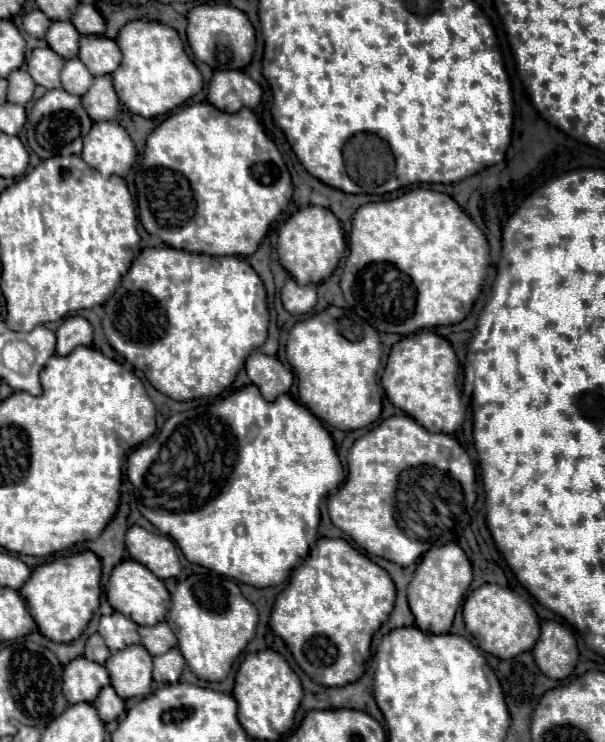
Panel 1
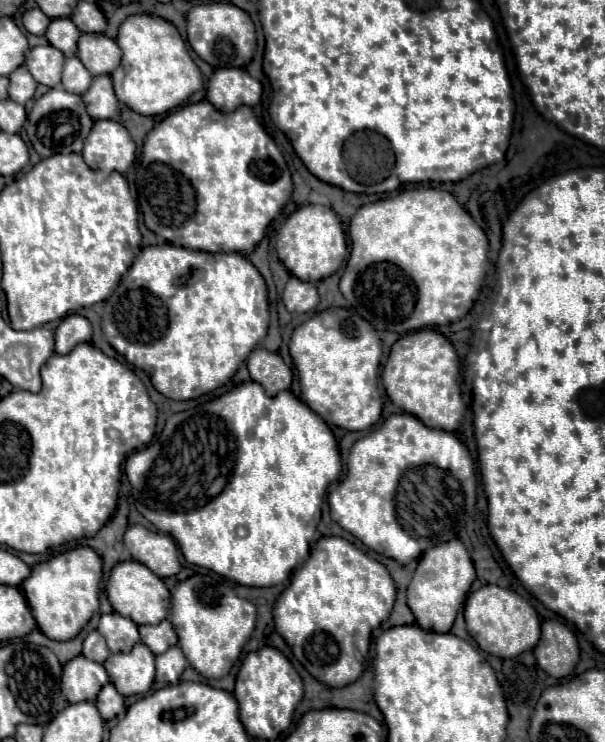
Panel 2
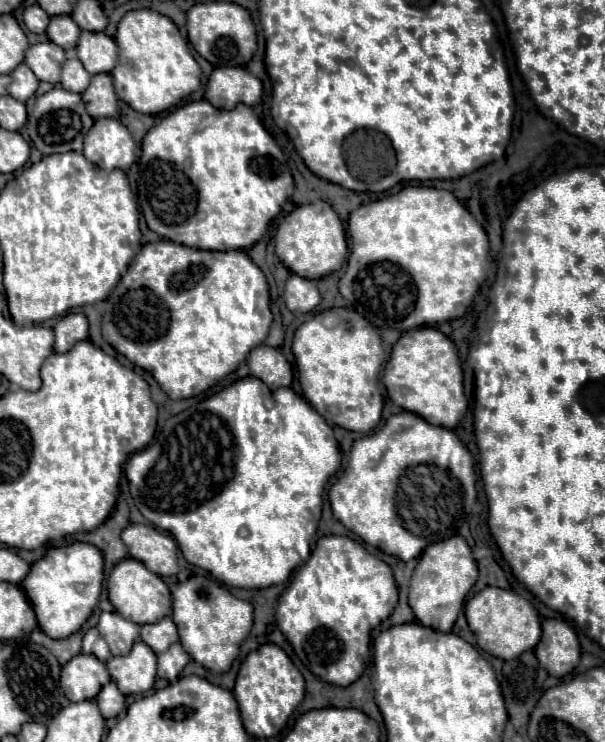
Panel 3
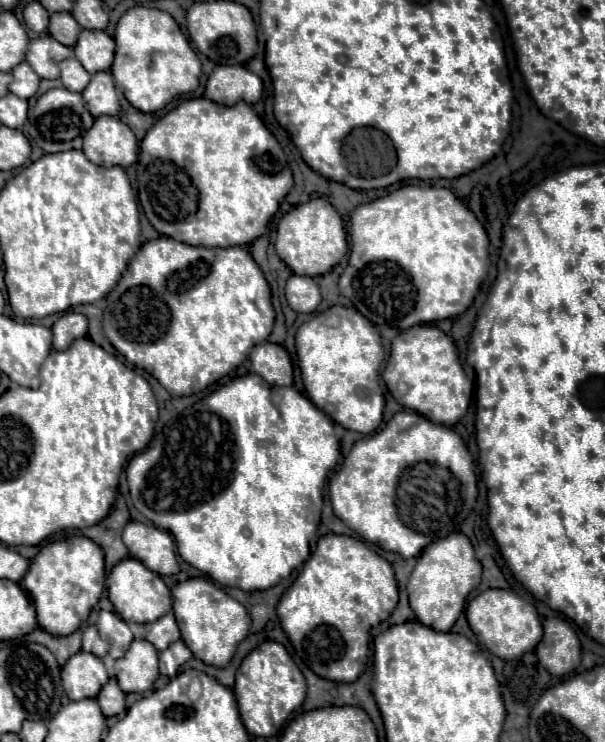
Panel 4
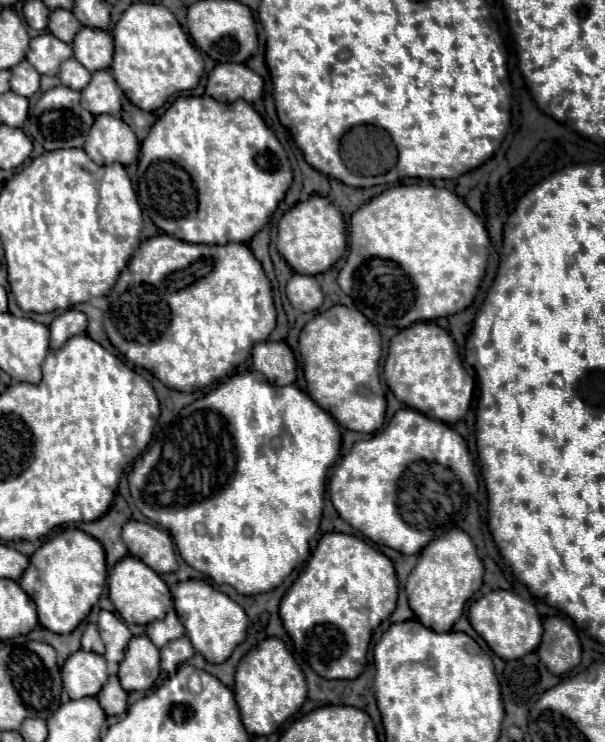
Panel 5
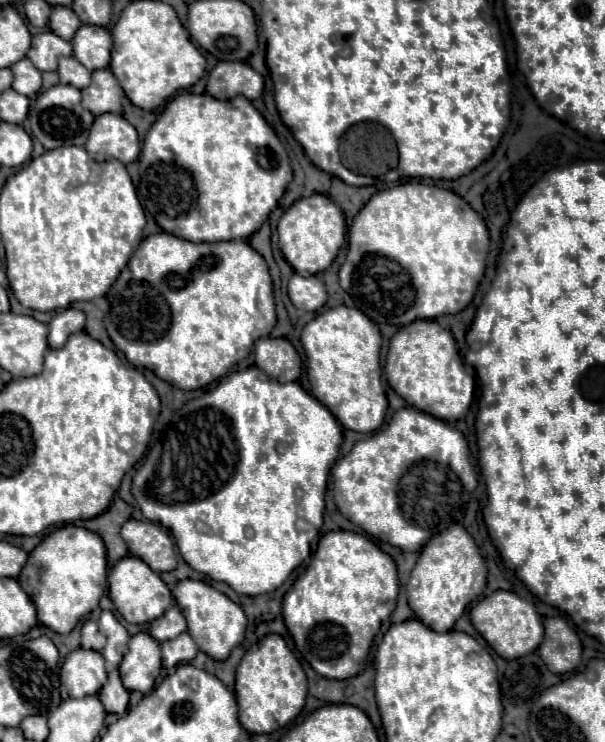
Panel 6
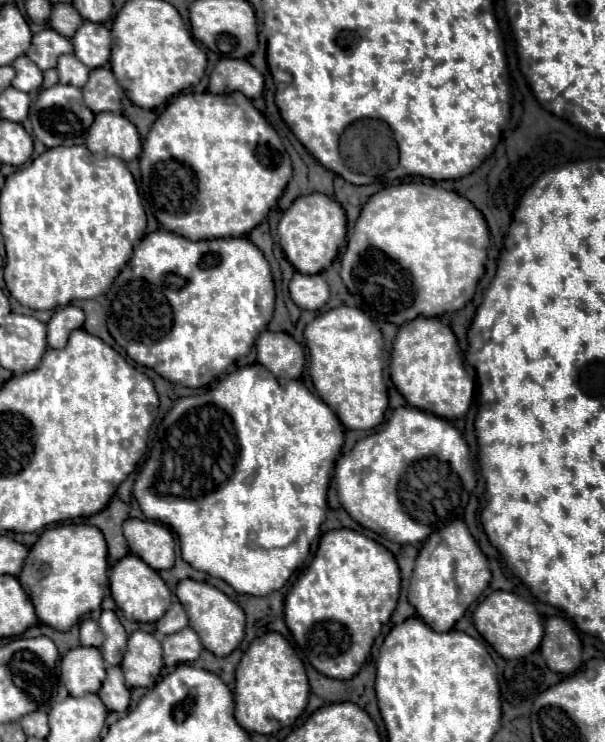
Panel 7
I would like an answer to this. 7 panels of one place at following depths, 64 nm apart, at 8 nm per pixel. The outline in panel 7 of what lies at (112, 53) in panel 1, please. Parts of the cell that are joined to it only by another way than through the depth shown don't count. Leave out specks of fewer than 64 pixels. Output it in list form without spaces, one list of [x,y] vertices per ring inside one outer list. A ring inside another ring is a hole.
[[[84,22],[72,36],[74,56],[88,68],[102,68],[110,62],[112,36],[104,24]]]

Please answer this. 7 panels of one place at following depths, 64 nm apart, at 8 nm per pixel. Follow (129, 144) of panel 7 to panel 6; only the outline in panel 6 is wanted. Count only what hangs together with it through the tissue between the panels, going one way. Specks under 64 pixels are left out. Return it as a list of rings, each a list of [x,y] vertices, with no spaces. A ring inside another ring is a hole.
[[[100,114],[96,116],[90,136],[86,140],[86,152],[94,158],[94,154],[104,154],[110,160],[120,160],[122,164],[134,162],[140,154],[140,140],[134,126],[120,114]]]

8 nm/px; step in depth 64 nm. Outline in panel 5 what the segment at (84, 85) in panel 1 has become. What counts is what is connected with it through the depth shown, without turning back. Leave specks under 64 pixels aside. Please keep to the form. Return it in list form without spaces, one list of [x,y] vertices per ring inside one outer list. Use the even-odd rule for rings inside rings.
[[[76,58],[64,60],[64,64],[60,64],[58,76],[60,76],[60,82],[72,90],[82,90],[90,80],[90,72]]]

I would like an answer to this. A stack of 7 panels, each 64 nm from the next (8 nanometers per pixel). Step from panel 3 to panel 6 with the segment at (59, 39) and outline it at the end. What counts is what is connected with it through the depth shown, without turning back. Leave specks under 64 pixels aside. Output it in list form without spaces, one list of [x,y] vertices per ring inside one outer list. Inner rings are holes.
[[[54,6],[50,14],[50,30],[56,32],[64,40],[72,40],[76,30],[80,28],[80,18],[66,6]]]

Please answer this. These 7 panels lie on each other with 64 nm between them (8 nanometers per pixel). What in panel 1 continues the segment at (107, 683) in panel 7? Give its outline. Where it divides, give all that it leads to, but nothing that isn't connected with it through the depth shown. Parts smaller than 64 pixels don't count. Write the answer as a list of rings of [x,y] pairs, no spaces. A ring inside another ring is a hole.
[[[112,686],[102,688],[100,696],[98,696],[92,704],[94,704],[94,708],[98,710],[102,722],[106,722],[106,724],[112,722],[112,720],[118,720],[118,718],[126,712],[126,704],[124,704],[124,700],[114,692]]]

